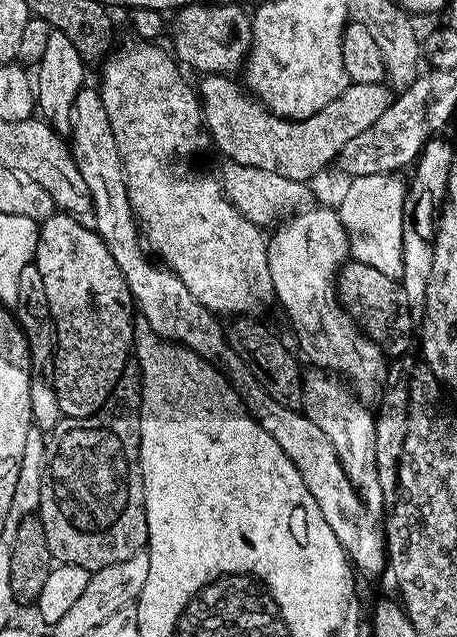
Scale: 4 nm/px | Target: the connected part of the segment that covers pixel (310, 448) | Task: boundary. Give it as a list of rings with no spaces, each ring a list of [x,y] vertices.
[[[81,88],[73,104],[73,127],[71,130],[73,161],[79,167],[79,175],[83,175],[83,183],[87,183],[89,188],[91,218],[93,217],[94,221],[92,224],[103,239],[107,251],[111,251],[111,259],[115,259],[140,316],[141,313],[145,316],[142,317],[144,324],[148,325],[149,330],[158,338],[183,345],[191,352],[198,353],[206,361],[220,367],[223,373],[223,368],[225,368],[226,375],[233,380],[234,387],[241,392],[241,397],[245,400],[246,405],[244,408],[249,416],[256,419],[259,427],[263,427],[263,431],[267,431],[267,435],[271,435],[271,439],[275,439],[275,443],[279,443],[279,447],[283,447],[283,455],[287,455],[287,459],[291,459],[291,463],[295,463],[295,471],[299,471],[299,475],[303,475],[303,483],[307,483],[307,491],[311,491],[315,503],[319,503],[319,511],[323,511],[323,519],[327,519],[331,531],[335,531],[335,539],[339,539],[339,543],[345,548],[345,553],[353,567],[360,574],[363,572],[369,577],[377,577],[381,572],[384,574],[387,569],[387,554],[382,526],[379,524],[378,518],[370,513],[361,496],[355,491],[351,479],[347,479],[347,471],[343,471],[343,463],[339,463],[339,455],[335,455],[335,447],[331,444],[331,439],[327,439],[327,435],[323,435],[323,431],[319,427],[315,427],[315,423],[311,423],[311,419],[306,417],[300,408],[292,409],[286,405],[280,405],[275,399],[271,399],[271,395],[267,395],[267,391],[258,383],[257,376],[242,361],[237,350],[229,348],[223,327],[217,323],[218,318],[212,311],[197,302],[195,295],[191,295],[191,291],[187,291],[187,287],[174,275],[172,269],[156,260],[149,261],[150,254],[143,244],[141,230],[136,217],[133,216],[131,201],[127,199],[125,172],[119,155],[119,147],[115,143],[115,131],[111,131],[111,119],[107,119],[107,107],[103,107],[100,92],[96,88],[89,88]]]

